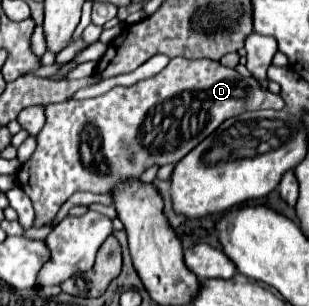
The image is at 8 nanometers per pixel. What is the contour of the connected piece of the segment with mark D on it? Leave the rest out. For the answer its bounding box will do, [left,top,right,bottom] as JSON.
[16,59,284,227]

